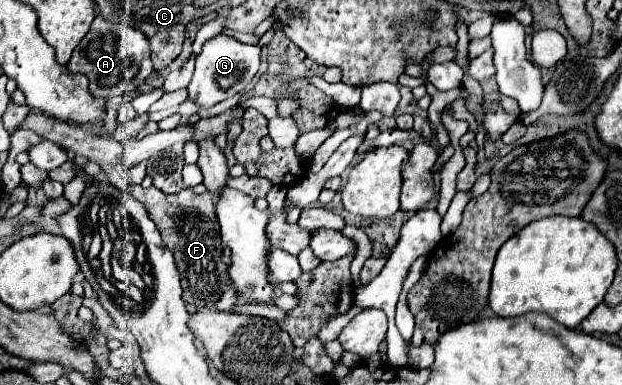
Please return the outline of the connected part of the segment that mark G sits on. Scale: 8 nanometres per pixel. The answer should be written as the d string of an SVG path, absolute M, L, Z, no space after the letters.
M218 33L216 37L208 39L202 45L200 55L196 55L196 69L188 85L188 97L202 107L216 105L218 101L224 101L244 91L246 85L258 73L258 67L260 67L260 47L258 45L248 45L248 43L238 41L232 35Z

